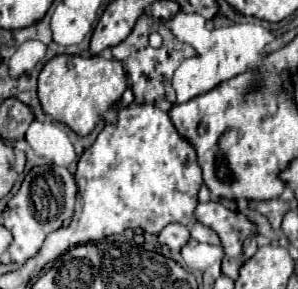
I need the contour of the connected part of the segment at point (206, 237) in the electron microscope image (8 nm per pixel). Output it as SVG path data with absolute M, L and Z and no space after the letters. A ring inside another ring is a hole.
M195 221L195 223L193 223L193 227L191 227L189 231L191 231L191 237L193 237L195 241L199 241L199 243L219 245L219 237L217 237L217 233L213 233L213 229L209 229L209 227L201 225L199 221Z

